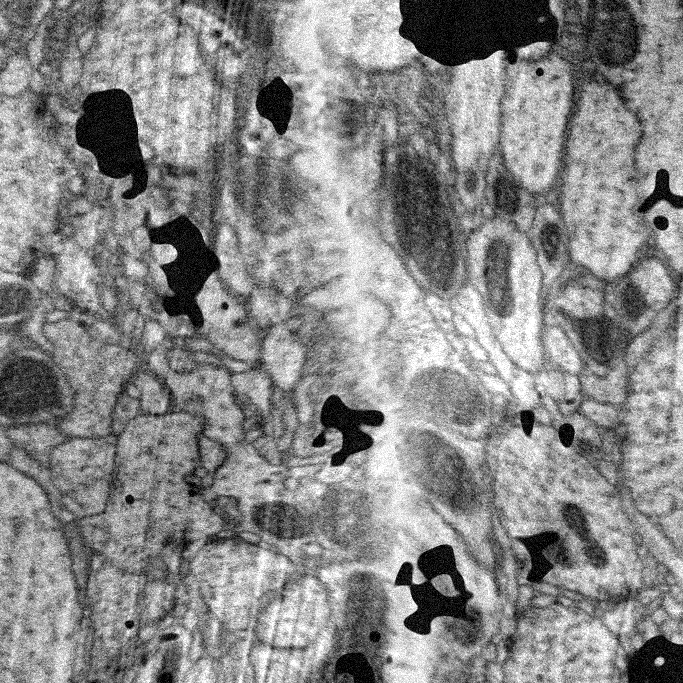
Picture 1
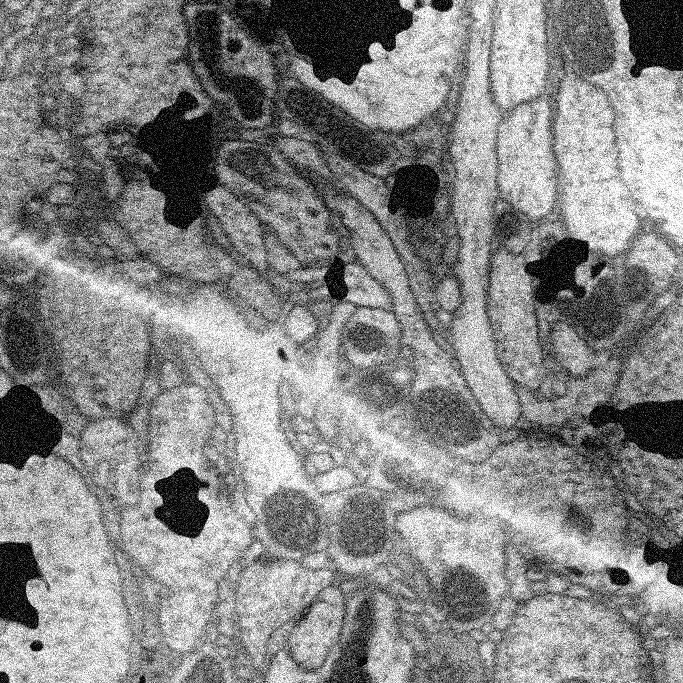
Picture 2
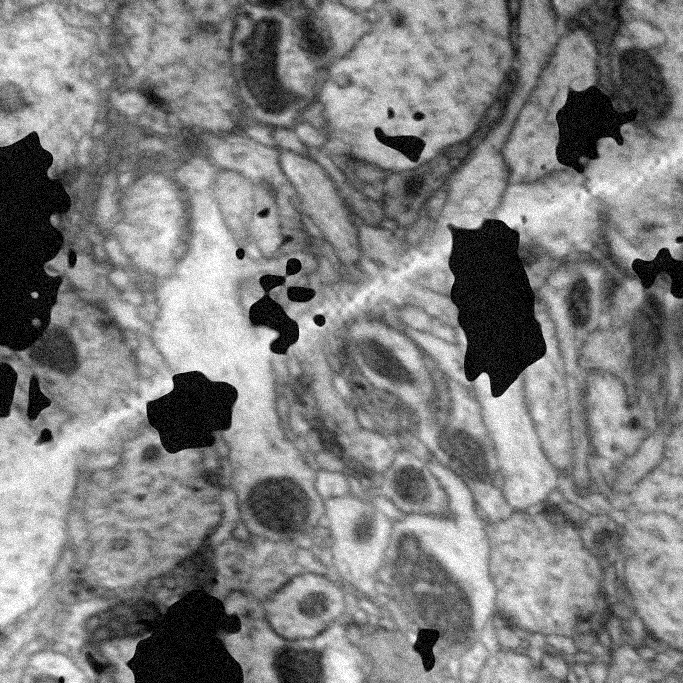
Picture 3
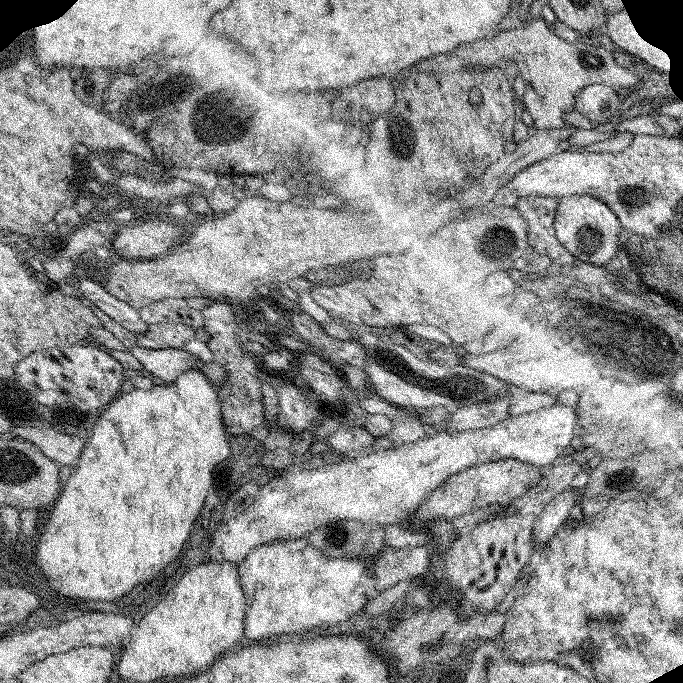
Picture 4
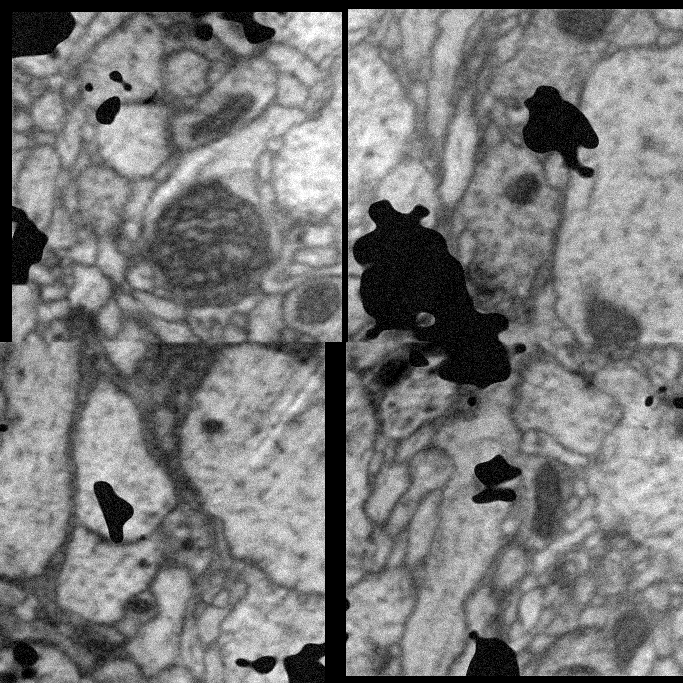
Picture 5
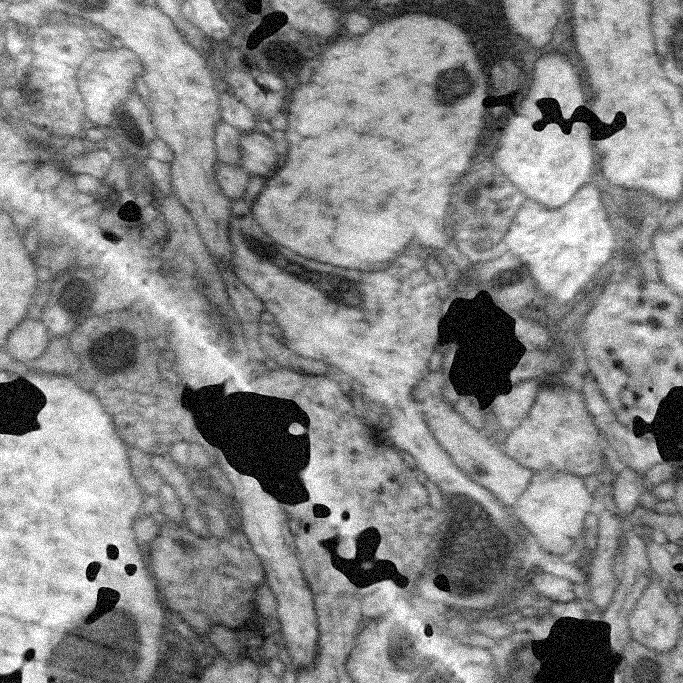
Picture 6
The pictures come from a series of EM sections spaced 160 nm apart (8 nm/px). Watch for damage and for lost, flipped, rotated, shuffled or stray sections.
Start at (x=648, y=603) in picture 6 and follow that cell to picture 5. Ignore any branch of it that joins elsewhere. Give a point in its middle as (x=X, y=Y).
(x=18, y=313)

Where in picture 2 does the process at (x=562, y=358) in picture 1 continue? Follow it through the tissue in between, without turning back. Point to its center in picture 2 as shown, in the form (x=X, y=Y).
(x=566, y=346)

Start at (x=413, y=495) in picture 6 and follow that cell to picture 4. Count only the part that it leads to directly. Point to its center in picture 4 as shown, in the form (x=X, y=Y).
(x=411, y=291)

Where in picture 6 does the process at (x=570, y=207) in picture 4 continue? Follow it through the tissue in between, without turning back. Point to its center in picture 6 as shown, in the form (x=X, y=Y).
(x=386, y=656)

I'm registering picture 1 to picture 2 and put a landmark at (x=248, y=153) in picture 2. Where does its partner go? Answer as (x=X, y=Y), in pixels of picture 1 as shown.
(x=255, y=171)

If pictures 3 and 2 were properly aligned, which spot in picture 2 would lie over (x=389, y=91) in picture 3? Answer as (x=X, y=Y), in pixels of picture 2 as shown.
(x=367, y=79)

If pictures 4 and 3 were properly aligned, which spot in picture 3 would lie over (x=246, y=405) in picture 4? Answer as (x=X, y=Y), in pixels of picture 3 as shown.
(x=363, y=232)

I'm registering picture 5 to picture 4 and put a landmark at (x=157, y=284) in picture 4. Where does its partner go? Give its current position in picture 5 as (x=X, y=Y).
(x=458, y=567)

